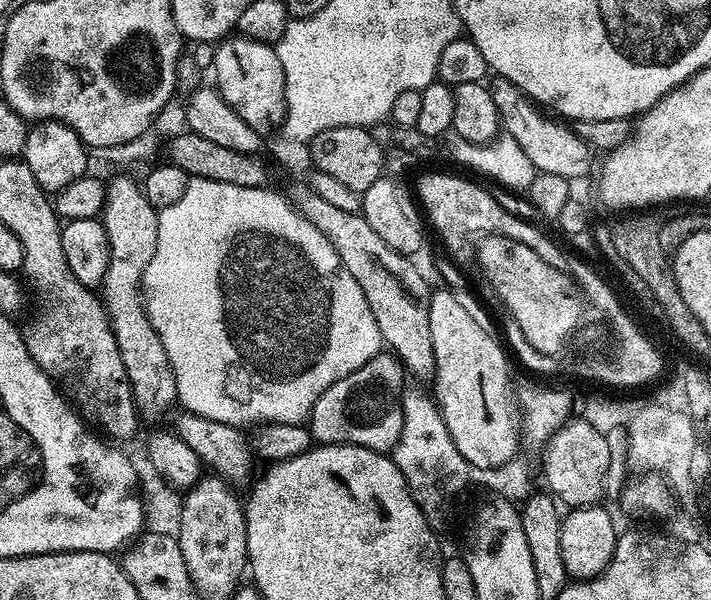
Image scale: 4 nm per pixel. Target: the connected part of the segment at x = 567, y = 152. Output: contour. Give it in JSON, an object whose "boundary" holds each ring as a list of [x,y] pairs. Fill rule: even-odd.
{"boundary":[[[503,78],[495,82],[497,84],[491,85],[492,97],[494,106],[498,106],[503,131],[512,136],[514,142],[518,142],[518,146],[522,146],[522,154],[530,158],[537,173],[561,175],[568,181],[576,182],[579,176],[584,176],[591,170],[593,149],[589,148],[586,142],[582,142],[578,134],[574,134],[571,126],[545,114],[539,107],[534,106],[533,101],[529,100],[514,82]],[[559,122],[564,124],[559,124]]]}

